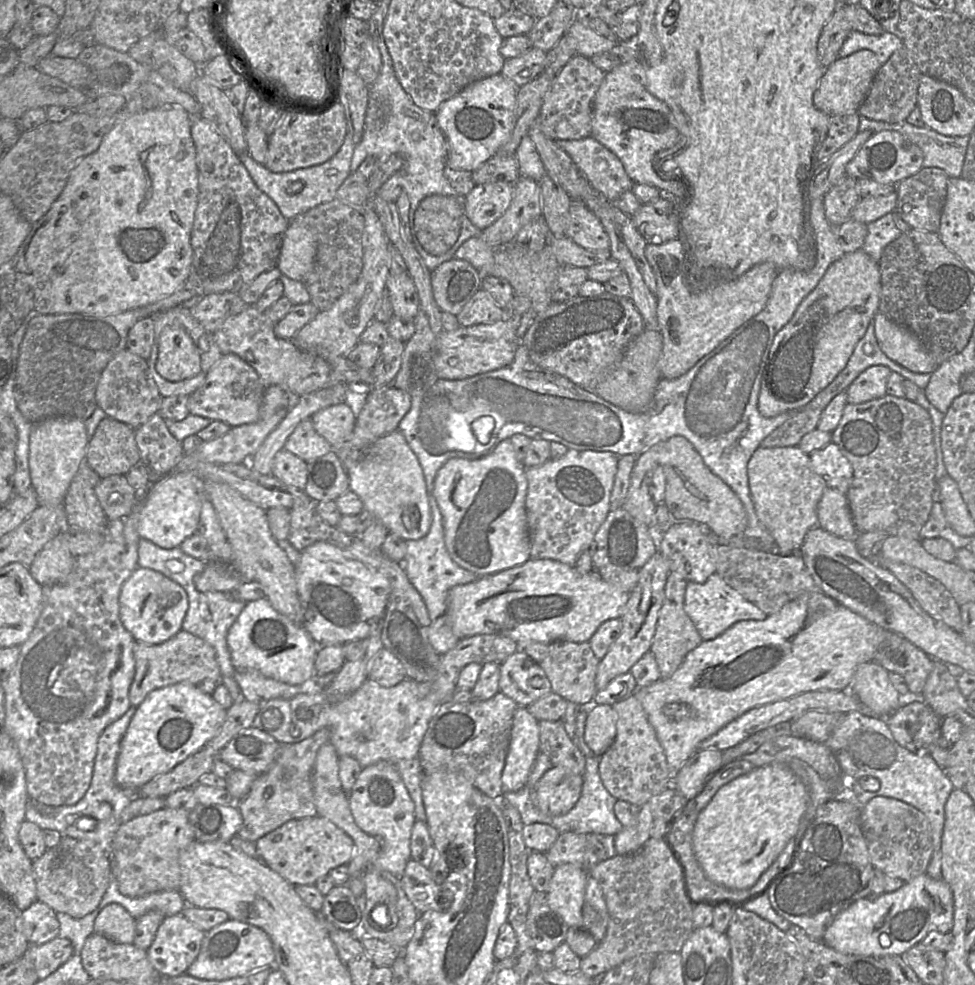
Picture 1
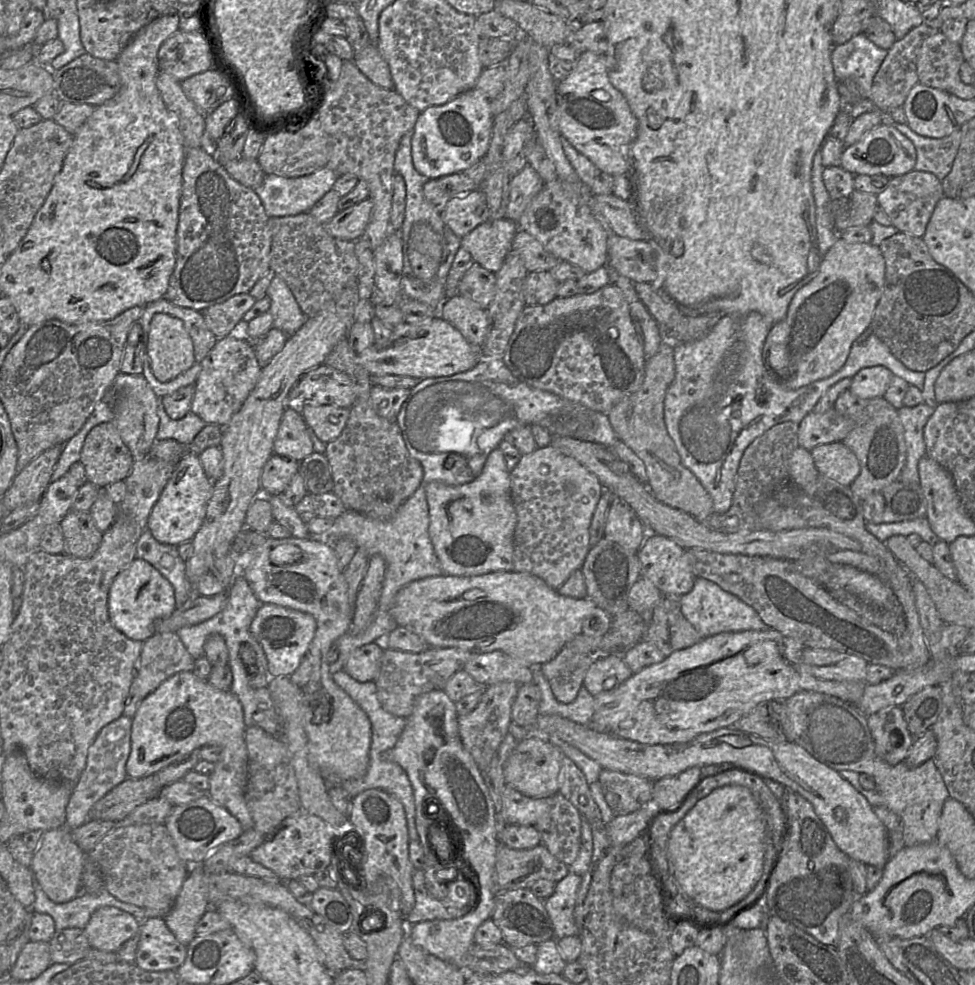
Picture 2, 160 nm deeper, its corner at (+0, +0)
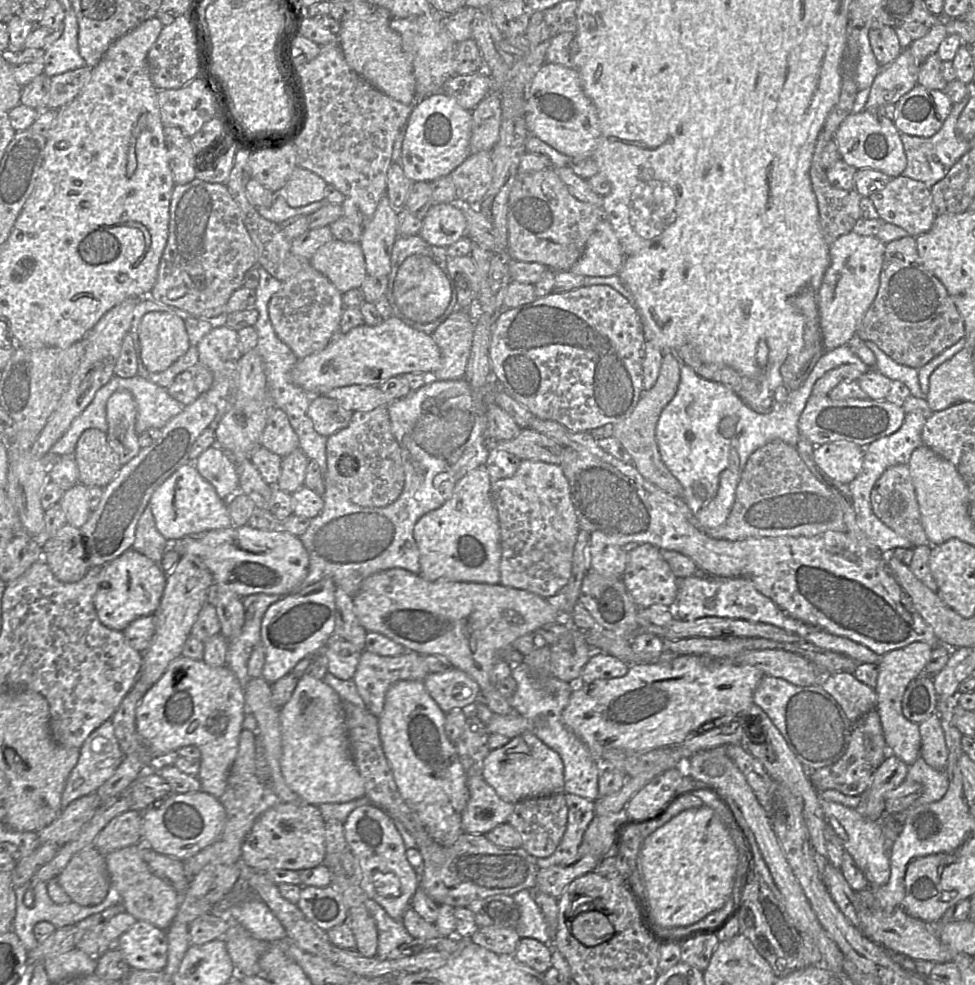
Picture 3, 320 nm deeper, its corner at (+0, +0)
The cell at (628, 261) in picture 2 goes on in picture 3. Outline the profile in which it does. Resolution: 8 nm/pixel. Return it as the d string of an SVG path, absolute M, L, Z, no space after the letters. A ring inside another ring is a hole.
M600 219L590 235L581 257L569 272L581 276L617 275L624 263L624 252L606 219Z

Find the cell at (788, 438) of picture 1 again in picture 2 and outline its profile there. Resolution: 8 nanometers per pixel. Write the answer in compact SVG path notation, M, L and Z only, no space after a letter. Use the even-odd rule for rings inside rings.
M787 421L771 427L761 436L756 438L747 447L740 460L737 473L736 488L729 510L721 514L713 513L704 521L699 522L703 523L711 530L722 533L764 530L783 531L791 529L820 527L828 528L858 541L865 553L876 557L881 561L885 569L885 578L882 580L889 585L902 606L905 616L905 625L902 632L894 635L897 638L904 666L907 669L915 669L926 665L931 661L932 655L920 625L919 615L915 606L911 580L905 569L899 564L899 561L894 557L894 555L887 549L886 545L867 532L861 501L859 501L853 495L850 487L842 486L820 474L813 483L804 487L795 483L795 481L791 478L788 471L788 460L792 452L799 446L798 428L798 423Z

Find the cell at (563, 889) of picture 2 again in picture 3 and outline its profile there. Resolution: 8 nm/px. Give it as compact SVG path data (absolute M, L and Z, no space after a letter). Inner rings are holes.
M521 890L512 897L520 910L520 918L515 928L520 937L534 938L542 943L551 944L553 937L550 927L530 890Z

